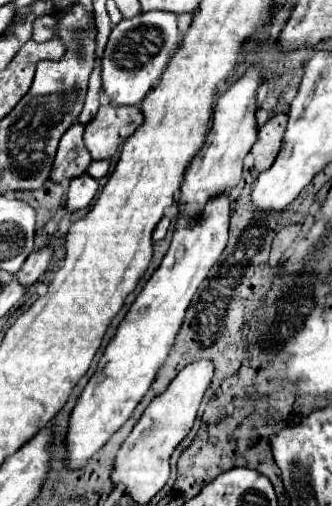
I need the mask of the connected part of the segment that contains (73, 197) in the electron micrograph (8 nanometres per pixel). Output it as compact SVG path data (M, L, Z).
M83 173L83 177L75 177L75 179L71 181L71 185L69 185L67 207L69 207L71 211L85 209L85 207L93 201L97 189L99 189L99 183L97 183L91 175Z

